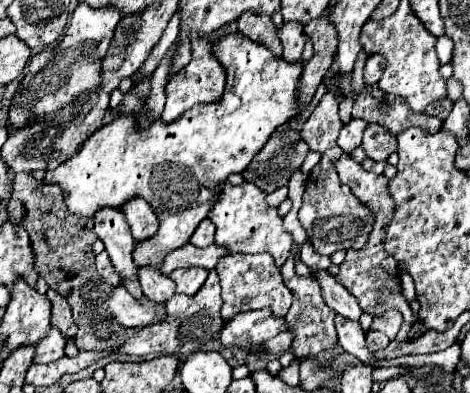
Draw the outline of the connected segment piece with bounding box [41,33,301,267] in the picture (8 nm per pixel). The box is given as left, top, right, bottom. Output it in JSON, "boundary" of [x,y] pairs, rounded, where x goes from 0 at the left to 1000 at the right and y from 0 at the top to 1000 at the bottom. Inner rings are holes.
{"boundary":[[[504,84],[483,89],[479,99],[453,109],[453,135],[462,140],[462,150],[483,181],[483,221],[470,257],[411,267],[372,308],[364,313],[334,308],[326,328],[317,323],[317,333],[304,338],[287,333],[287,298],[245,303],[240,313],[228,313],[211,333],[202,333],[168,374],[168,384],[143,410],[134,410],[121,430],[96,430],[96,450],[87,455],[100,471],[121,466],[134,481],[134,506],[143,532],[168,552],[202,552],[202,542],[219,527],[257,532],[279,506],[304,501],[326,527],[338,557],[338,588],[309,618],[291,618],[291,639],[283,639],[283,659],[291,659],[296,679],[338,669],[347,649],[368,639],[368,628],[389,628],[394,618],[402,618],[419,573],[445,547],[449,527],[462,517],[457,506],[470,491],[483,450],[491,440],[517,440],[530,410],[547,394],[547,384],[555,384],[564,359],[581,344],[581,333],[594,318],[611,313],[619,293],[632,293],[628,226],[632,226],[640,165],[623,160],[623,170],[615,170],[615,160],[598,155],[598,145],[585,145],[551,109],[538,109],[521,99],[521,89],[504,89]],[[572,160],[581,160],[572,181],[589,181],[589,191],[564,186],[564,165]]]}

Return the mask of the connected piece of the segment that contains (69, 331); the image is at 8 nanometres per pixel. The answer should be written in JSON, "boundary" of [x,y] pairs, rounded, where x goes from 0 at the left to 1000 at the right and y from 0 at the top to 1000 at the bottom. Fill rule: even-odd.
{"boundary":[[[104,740],[100,746],[104,766],[113,771],[113,807],[109,807],[109,827],[121,832],[138,858],[160,858],[164,852],[164,827],[151,807],[151,781],[138,766],[138,756],[130,756],[121,740]]]}

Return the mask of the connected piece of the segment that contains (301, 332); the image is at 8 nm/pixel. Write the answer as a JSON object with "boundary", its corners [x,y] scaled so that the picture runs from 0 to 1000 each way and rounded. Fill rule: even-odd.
{"boundary":[[[628,700],[623,710],[611,715],[611,730],[628,746],[628,766],[615,786],[615,796],[606,802],[611,817],[611,842],[623,847],[623,873],[619,873],[619,893],[628,908],[640,903],[674,903],[679,913],[696,913],[704,919],[713,908],[713,878],[717,878],[717,847],[709,832],[709,807],[713,791],[704,791],[687,756],[683,756],[683,735],[679,720],[662,705],[636,705]]]}

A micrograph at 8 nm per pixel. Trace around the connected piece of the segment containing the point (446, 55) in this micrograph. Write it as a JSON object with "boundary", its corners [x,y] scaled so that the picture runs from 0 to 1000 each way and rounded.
{"boundary":[[[947,89],[930,94],[926,125],[930,125],[934,155],[938,155],[938,160],[955,160],[955,150],[960,150],[960,130],[964,130],[964,109],[960,109],[960,104],[955,104]]]}

